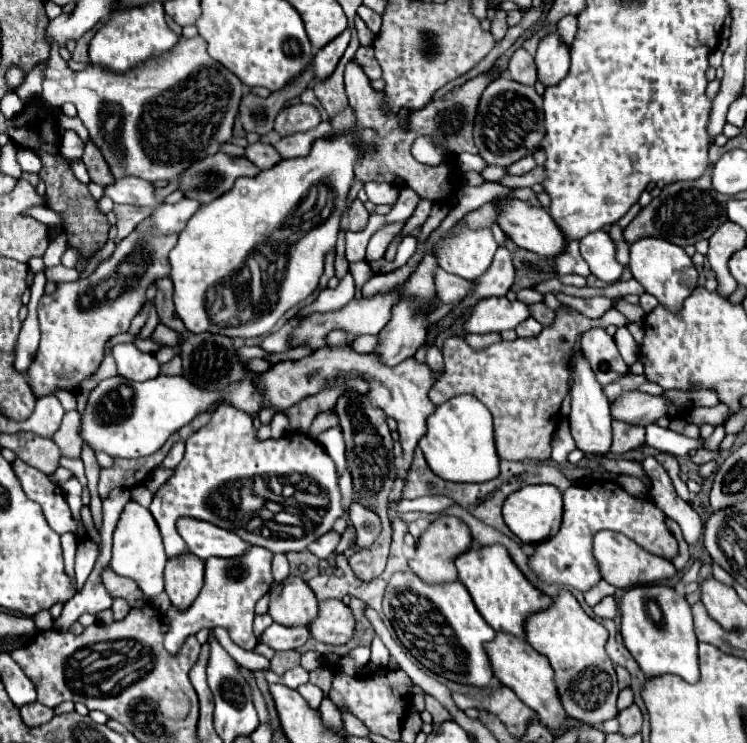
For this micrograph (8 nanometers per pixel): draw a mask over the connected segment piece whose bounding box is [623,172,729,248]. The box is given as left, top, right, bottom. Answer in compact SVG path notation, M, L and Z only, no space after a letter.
M705 172L701 178L691 180L691 182L675 182L669 184L661 190L657 198L651 200L649 206L641 208L641 212L633 218L633 222L625 228L623 236L629 244L643 236L657 236L665 238L677 246L689 246L697 244L699 240L707 240L713 236L713 232L727 222L725 206L727 206L729 196L713 192L709 184L709 172Z

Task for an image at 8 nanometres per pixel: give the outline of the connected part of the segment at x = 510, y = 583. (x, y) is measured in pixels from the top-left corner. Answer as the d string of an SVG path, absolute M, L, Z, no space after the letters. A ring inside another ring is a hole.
M501 544L493 546L475 546L463 552L455 560L459 580L469 590L477 610L483 614L487 624L497 632L509 632L513 636L525 636L523 624L525 618L537 610L543 610L553 602L547 594L543 594L539 588L535 588L523 572L517 568L517 564L511 560L509 552Z

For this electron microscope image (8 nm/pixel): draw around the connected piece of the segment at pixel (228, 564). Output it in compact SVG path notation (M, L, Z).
M251 546L251 550L239 558L209 558L205 562L205 584L191 608L181 612L171 606L167 612L171 628L165 636L165 650L169 650L169 654L177 654L185 644L185 638L195 636L203 628L217 626L225 628L237 646L253 650L257 646L257 638L253 634L253 610L257 600L263 598L273 586L271 558L273 554L261 546Z

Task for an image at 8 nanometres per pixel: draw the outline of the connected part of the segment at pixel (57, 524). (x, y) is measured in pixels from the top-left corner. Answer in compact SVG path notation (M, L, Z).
M21 460L13 462L13 470L23 486L23 492L43 508L45 520L57 534L65 534L65 532L77 534L79 532L83 522L71 516L69 504L65 496L61 496L61 488L57 484L53 484L43 472L31 468L29 464Z

